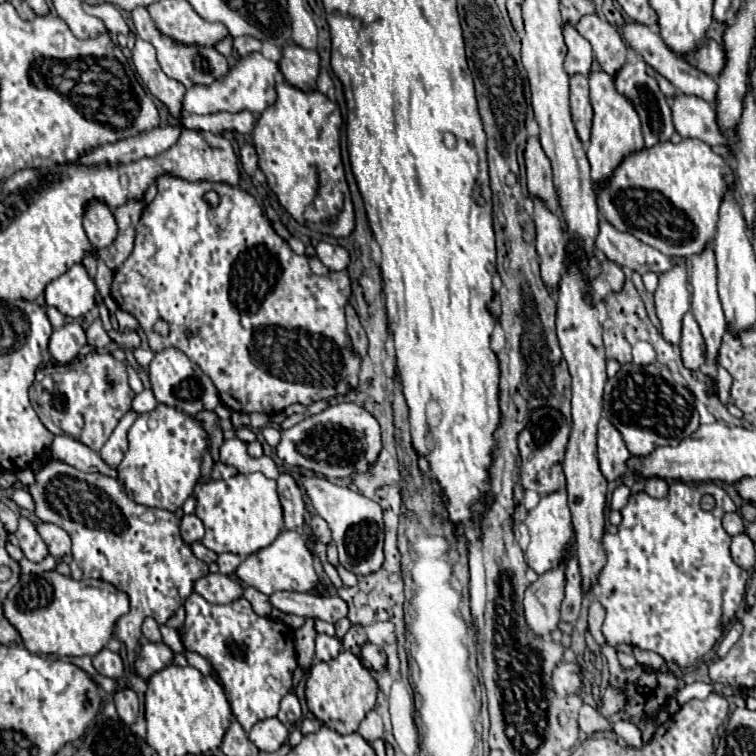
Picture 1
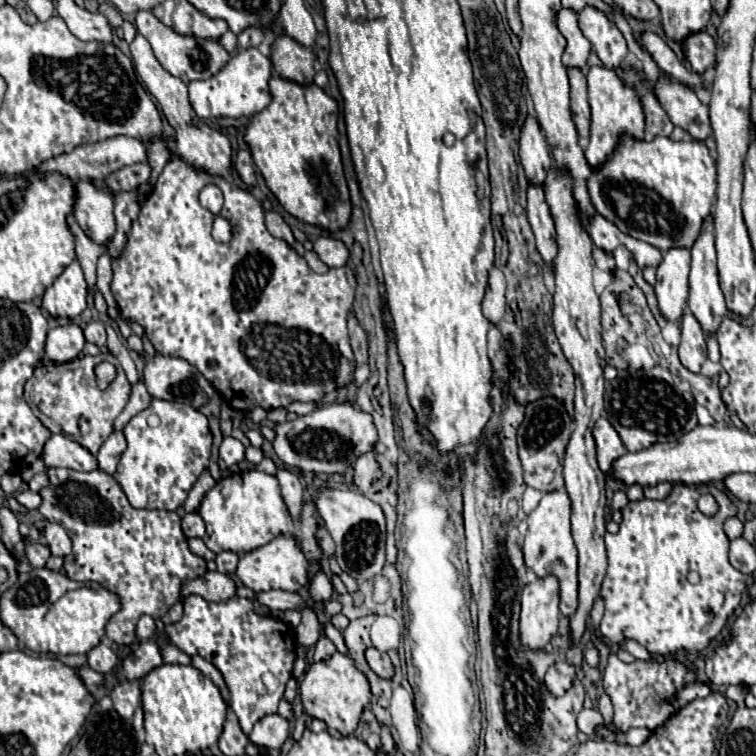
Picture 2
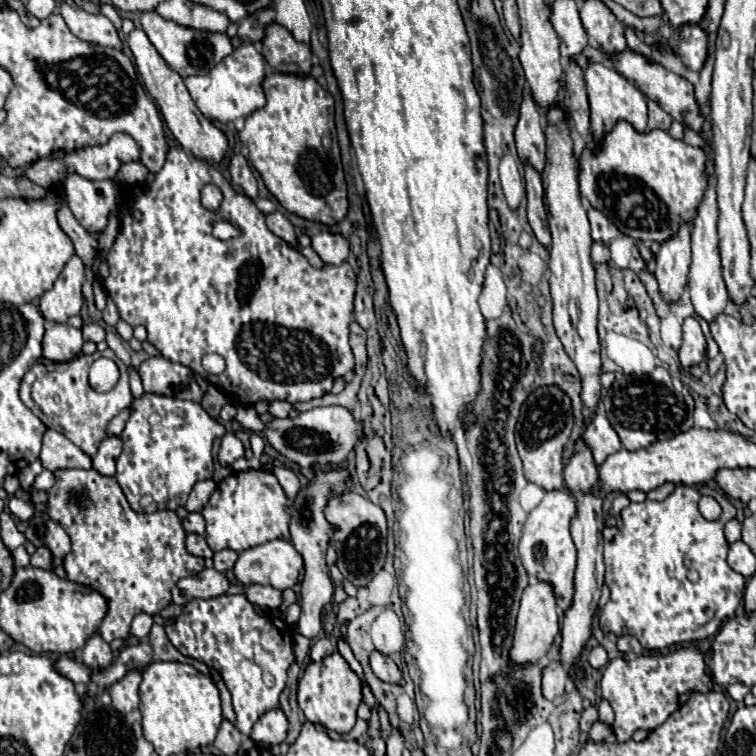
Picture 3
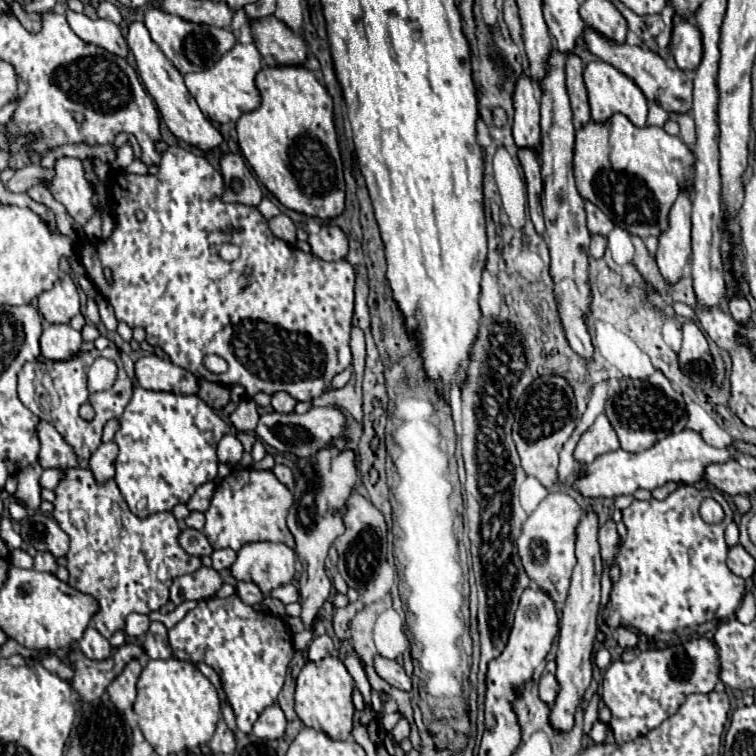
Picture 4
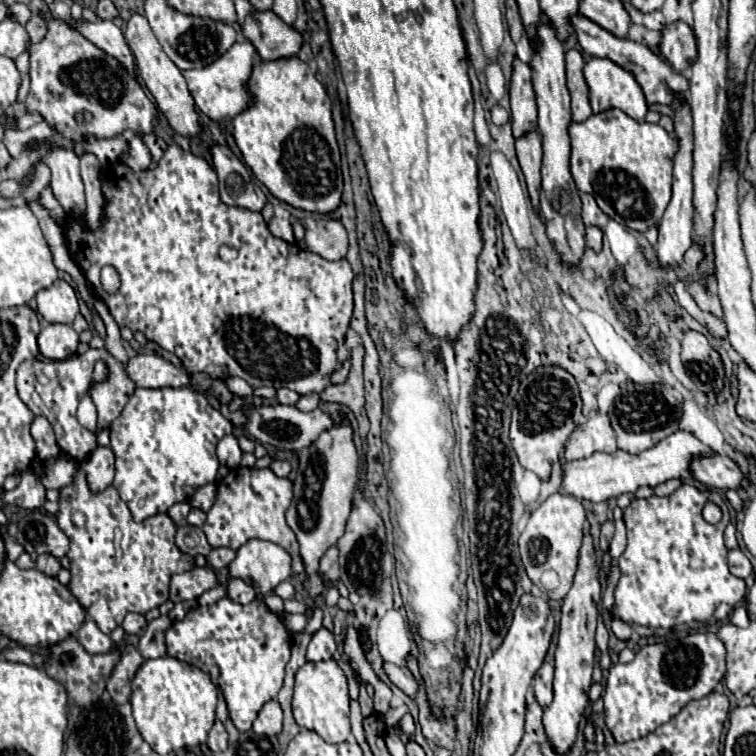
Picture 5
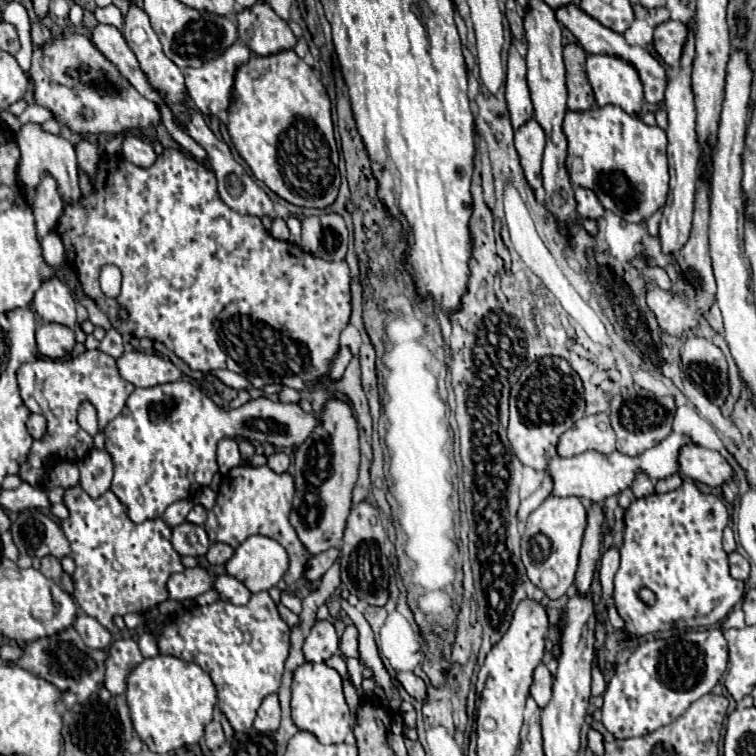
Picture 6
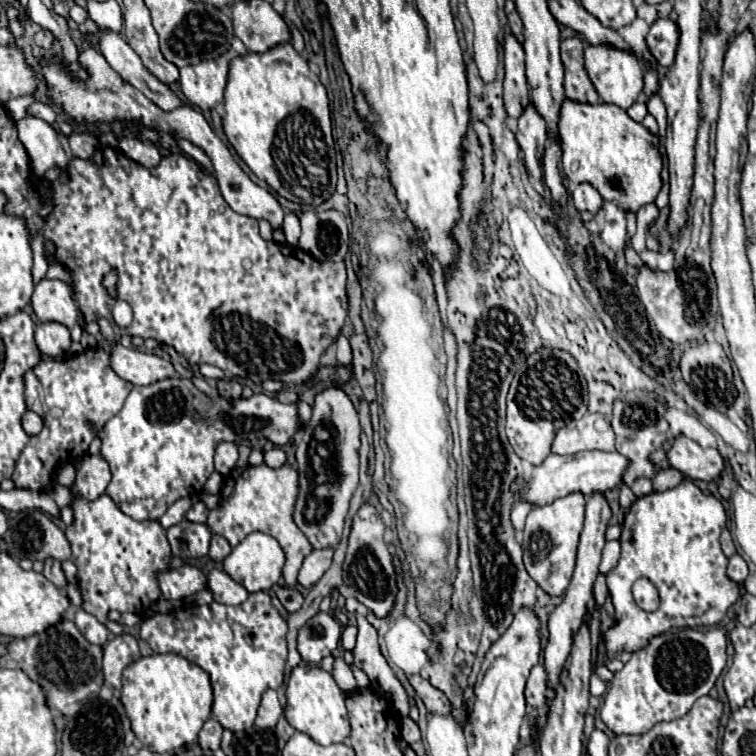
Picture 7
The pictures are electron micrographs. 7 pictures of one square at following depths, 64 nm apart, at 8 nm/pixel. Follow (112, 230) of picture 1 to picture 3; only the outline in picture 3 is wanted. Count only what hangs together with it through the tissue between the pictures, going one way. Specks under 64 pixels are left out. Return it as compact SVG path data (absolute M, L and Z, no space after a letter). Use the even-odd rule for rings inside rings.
M68 174L62 182L64 200L76 220L94 236L100 236L110 212L116 208L116 186L112 180L86 180L78 174Z

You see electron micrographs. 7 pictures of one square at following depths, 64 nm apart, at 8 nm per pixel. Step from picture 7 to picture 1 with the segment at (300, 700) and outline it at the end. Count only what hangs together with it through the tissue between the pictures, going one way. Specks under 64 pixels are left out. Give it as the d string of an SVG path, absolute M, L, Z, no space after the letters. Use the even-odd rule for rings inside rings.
M342 650L330 662L316 662L306 678L306 702L312 714L328 728L340 734L352 734L358 730L364 716L374 710L378 694L378 682L370 670L352 652Z

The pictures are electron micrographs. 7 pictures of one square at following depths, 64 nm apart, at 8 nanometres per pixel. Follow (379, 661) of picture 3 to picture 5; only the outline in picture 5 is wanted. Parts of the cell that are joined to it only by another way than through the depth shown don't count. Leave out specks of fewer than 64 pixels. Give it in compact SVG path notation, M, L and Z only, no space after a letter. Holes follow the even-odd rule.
M384 662L382 668L384 668L386 676L390 678L390 682L396 684L404 694L408 694L408 696L416 694L418 682L414 680L414 676L410 674L408 668L402 668L402 666L396 666L396 664L390 664L390 662Z

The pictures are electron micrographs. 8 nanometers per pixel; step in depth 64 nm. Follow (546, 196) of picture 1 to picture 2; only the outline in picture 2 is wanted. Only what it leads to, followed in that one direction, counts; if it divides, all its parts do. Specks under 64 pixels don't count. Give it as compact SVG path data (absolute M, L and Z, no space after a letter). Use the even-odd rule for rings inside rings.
M528 118L522 126L520 134L520 162L524 166L526 178L530 184L538 184L544 188L546 176L552 168L552 158L548 152L548 144L544 140L544 134L536 120Z

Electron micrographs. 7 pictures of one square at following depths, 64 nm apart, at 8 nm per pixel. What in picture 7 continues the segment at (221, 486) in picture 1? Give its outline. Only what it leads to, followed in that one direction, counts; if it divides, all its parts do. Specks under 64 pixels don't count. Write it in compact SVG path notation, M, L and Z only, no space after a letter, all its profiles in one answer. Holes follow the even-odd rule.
M266 464L234 468L224 478L220 490L220 504L214 510L210 510L206 524L212 534L224 536L232 548L238 546L252 532L264 532L276 538L282 550L286 552L286 566L284 566L286 586L294 588L298 584L296 578L298 570L302 568L302 560L312 552L310 542L304 538L304 534L292 520L296 496L298 496L298 474L288 464L278 470L272 470Z

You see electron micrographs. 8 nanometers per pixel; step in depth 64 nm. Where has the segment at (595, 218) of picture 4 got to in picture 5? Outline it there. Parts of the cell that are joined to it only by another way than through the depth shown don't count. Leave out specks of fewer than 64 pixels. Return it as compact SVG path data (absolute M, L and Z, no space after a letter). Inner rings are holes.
M582 194L582 218L584 218L584 224L586 226L596 226L600 230L606 228L608 224L608 216L598 208L596 200L590 196L590 194Z

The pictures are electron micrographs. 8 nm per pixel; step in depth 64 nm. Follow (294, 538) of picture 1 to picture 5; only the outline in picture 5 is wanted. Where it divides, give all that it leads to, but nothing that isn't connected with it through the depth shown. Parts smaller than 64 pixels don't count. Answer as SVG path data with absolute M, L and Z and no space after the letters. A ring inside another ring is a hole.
M248 540L240 546L228 570L232 578L244 580L264 596L270 592L270 588L276 588L280 582L292 576L292 558L274 542Z

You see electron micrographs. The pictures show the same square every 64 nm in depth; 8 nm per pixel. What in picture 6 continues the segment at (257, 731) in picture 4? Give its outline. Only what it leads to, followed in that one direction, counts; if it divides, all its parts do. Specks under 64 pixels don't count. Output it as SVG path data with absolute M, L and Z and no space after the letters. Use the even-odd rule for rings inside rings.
M270 694L264 698L258 716L254 720L254 728L258 732L274 732L278 730L280 724L280 704L278 704L278 696Z

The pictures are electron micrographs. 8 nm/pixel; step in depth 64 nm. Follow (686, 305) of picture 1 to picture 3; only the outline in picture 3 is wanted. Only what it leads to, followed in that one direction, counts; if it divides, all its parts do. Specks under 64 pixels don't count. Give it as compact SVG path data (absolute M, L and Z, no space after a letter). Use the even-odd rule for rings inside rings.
M680 226L680 232L670 240L662 242L656 254L656 280L662 298L668 304L676 304L686 290L688 268L690 268L690 226Z

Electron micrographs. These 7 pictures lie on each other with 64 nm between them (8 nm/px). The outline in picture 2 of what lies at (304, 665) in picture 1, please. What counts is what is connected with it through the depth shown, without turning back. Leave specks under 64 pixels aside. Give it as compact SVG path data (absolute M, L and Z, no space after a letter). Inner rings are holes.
M304 608L302 612L302 622L300 626L296 628L296 636L298 636L298 644L308 652L316 640L320 638L320 630L322 630L322 624L318 622L318 616L312 608Z

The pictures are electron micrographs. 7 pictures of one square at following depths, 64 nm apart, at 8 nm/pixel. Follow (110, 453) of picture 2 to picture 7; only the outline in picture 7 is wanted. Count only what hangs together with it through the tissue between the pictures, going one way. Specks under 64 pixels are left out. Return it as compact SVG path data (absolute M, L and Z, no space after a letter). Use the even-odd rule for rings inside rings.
M100 454L84 456L84 460L80 462L80 468L78 468L78 474L76 474L74 488L78 488L78 492L84 498L96 500L98 496L102 496L106 492L110 478L112 478L110 466L106 464L106 460L102 460Z

